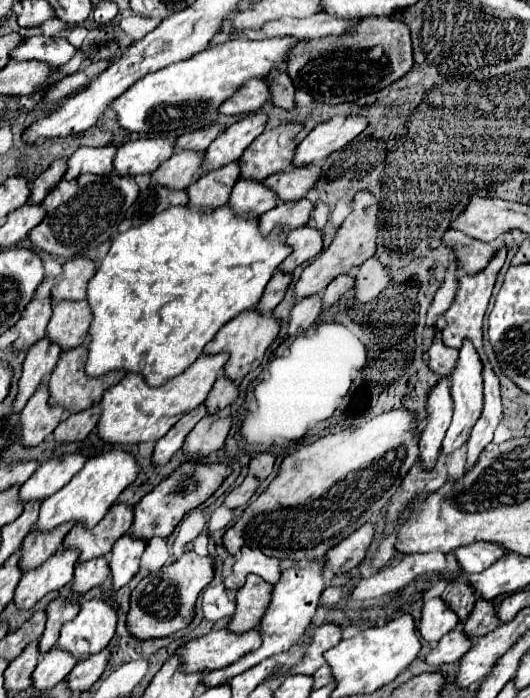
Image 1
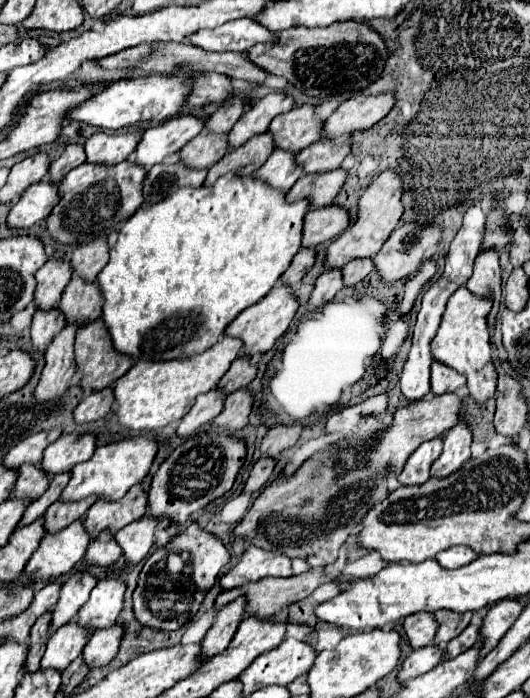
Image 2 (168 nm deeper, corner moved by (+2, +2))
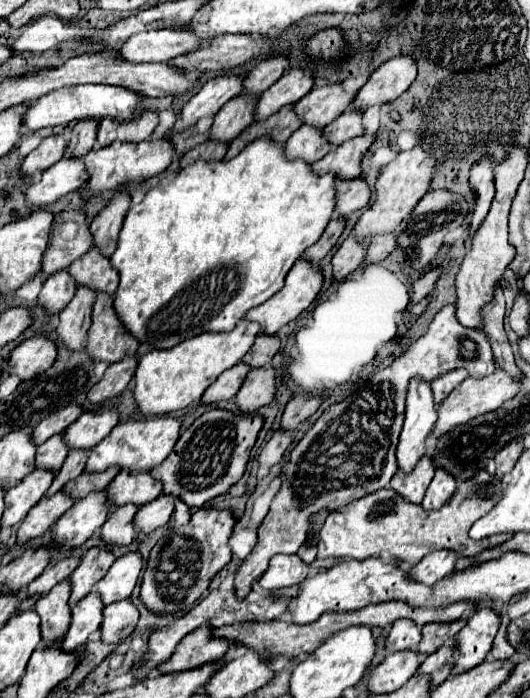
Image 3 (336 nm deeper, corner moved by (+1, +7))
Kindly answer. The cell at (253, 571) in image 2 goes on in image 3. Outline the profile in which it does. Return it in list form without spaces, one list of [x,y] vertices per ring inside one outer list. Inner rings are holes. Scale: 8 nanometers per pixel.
[[[275,555],[269,563],[269,569],[263,573],[257,585],[265,591],[275,591],[301,583],[307,577],[307,573],[307,563],[303,563],[297,555]]]

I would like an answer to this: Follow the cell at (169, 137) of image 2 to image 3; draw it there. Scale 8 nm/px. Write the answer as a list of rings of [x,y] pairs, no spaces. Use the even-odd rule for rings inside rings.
[[[219,75],[209,79],[201,91],[183,107],[173,131],[183,131],[199,121],[199,117],[215,115],[229,99],[237,97],[243,89],[243,77]]]

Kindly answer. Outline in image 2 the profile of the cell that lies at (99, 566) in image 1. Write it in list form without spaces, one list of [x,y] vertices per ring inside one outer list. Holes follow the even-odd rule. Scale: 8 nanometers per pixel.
[[[102,532],[102,538],[94,540],[88,550],[86,550],[86,564],[88,566],[110,566],[118,560],[120,556],[120,546],[116,544],[114,536],[110,536],[108,532]]]

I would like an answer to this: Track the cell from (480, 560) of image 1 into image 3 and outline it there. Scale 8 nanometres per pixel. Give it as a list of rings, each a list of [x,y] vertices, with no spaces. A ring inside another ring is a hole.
[[[433,551],[431,555],[423,557],[417,565],[413,565],[407,573],[415,577],[415,581],[423,581],[425,585],[433,585],[435,581],[441,581],[447,573],[453,571],[457,561],[455,551]]]

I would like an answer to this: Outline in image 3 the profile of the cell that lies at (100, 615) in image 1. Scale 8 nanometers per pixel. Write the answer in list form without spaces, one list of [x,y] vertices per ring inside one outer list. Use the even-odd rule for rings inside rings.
[[[131,551],[131,553],[125,553],[123,557],[119,557],[111,565],[107,575],[95,585],[95,589],[103,597],[103,603],[109,605],[113,601],[127,599],[139,579],[141,567],[143,567],[143,559],[141,559],[139,551]]]

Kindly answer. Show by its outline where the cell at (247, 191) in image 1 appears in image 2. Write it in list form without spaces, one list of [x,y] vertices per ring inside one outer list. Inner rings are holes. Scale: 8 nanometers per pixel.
[[[274,150],[272,156],[264,162],[264,166],[254,172],[256,180],[266,182],[274,190],[282,192],[288,192],[300,176],[302,170],[294,164],[294,154],[286,150]]]

